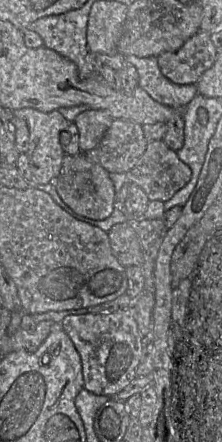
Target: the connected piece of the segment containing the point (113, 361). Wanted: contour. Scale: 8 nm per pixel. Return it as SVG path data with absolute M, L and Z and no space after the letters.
M131 306L109 314L68 315L61 324L80 355L84 389L96 395L112 396L136 377L143 343Z

